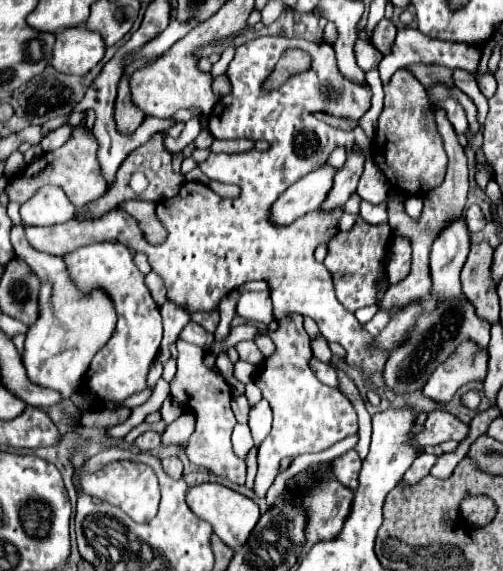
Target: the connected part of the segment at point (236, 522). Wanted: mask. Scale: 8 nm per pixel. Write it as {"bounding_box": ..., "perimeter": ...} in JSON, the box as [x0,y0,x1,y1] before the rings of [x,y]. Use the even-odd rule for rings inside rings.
{"bounding_box":[186,483,260,551],"perimeter":[[[202,483],[202,485],[190,487],[188,493],[186,493],[186,503],[200,519],[208,521],[212,525],[214,533],[234,551],[248,541],[254,525],[260,519],[258,505],[252,499],[248,499],[246,495],[232,491],[224,485],[218,485],[218,483]]]}

